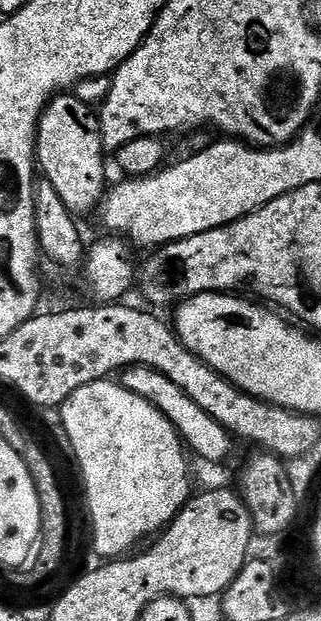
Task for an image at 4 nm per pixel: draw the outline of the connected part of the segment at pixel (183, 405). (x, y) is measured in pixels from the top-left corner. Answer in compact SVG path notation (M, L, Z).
M137 364L133 367L127 367L118 374L118 382L121 387L128 389L129 392L143 397L148 403L155 405L171 421L172 425L182 437L182 442L188 447L188 450L207 463L221 463L227 460L232 451L234 440L225 427L219 425L213 418L208 417L195 401L191 401L183 389L177 385L165 374L160 374L149 367Z

